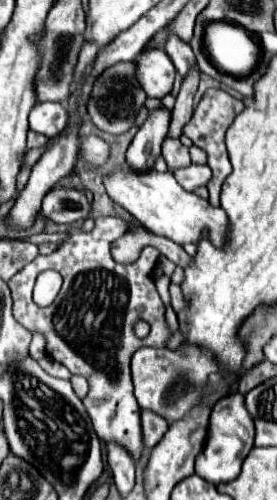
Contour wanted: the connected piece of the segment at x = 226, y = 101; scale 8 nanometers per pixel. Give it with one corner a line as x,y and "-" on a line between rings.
208,89
204,93
202,101
198,103
198,107
194,109
192,119
184,127
184,135
190,137
196,147
200,147
200,149
204,149
208,153
208,167
212,169
212,179
210,179
210,183
206,187
210,191
208,201
214,207
220,205
220,187
222,187
224,179
228,177
228,173
232,171
230,159
228,159
228,153
226,153
226,145
224,145
224,135
226,135
226,129
232,125
234,117
238,113
242,113
242,109
244,109
244,103
240,99
236,99
236,97
232,97
230,93
220,91
220,89

